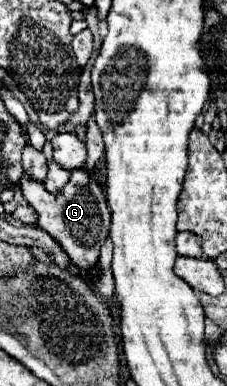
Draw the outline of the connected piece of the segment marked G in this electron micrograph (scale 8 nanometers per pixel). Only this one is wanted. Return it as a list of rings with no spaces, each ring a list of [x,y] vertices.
[[[80,168],[72,172],[68,184],[56,196],[38,198],[38,182],[30,174],[22,174],[20,190],[26,202],[38,212],[38,226],[46,230],[62,246],[68,258],[82,270],[96,268],[100,258],[100,248],[110,228],[110,210],[98,182]]]

